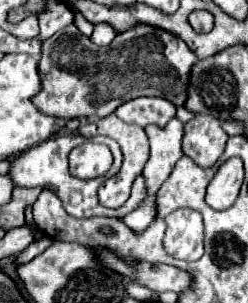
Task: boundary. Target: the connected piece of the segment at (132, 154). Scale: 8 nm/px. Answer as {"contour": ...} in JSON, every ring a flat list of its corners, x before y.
{"contour":[[108,115,96,123,88,123,80,127,80,135,90,139,96,135,106,135,118,141,124,153,124,165,118,175,110,177,108,181,134,181,140,175,149,158,149,142,145,130,138,125,128,125,120,121,116,115]]}

